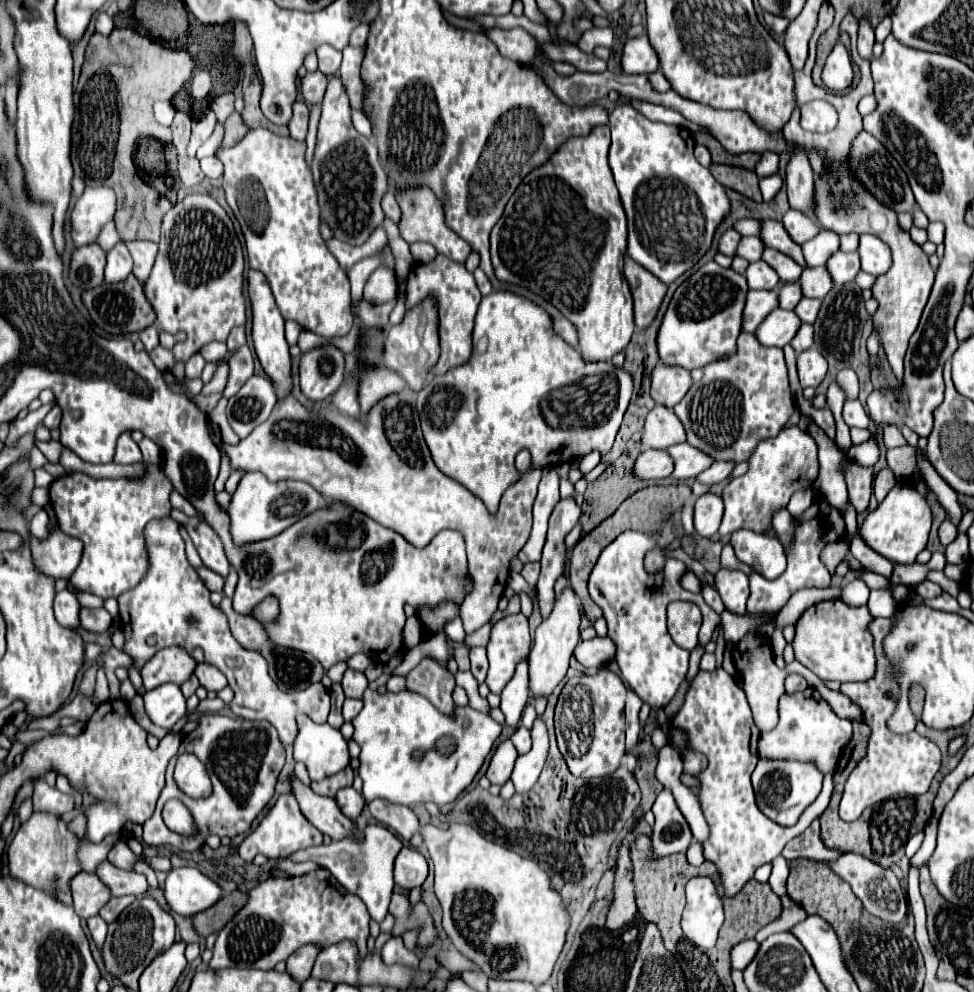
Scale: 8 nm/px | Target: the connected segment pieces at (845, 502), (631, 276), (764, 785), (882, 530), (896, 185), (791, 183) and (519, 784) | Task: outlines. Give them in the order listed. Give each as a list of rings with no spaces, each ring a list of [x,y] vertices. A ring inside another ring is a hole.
[[[810,420],[808,424],[808,432],[810,436],[816,440],[818,444],[818,458],[820,458],[820,472],[818,472],[818,480],[816,480],[816,488],[820,494],[828,496],[828,502],[834,504],[838,510],[844,512],[844,520],[846,520],[846,530],[852,536],[852,540],[858,540],[858,522],[856,522],[856,510],[850,502],[848,496],[848,488],[842,476],[842,462],[844,462],[844,454],[838,450],[838,446],[824,434],[822,428],[816,426],[814,420]]]
[[[626,256],[624,276],[630,284],[630,290],[634,292],[636,326],[640,330],[644,330],[654,322],[654,318],[662,306],[662,300],[666,296],[668,286],[662,284],[654,274],[646,272],[646,268],[642,268],[634,260],[630,260],[630,256]]]
[[[760,758],[756,770],[752,772],[752,786],[756,794],[758,808],[776,824],[794,826],[800,814],[816,800],[822,788],[822,772],[814,762],[798,760],[768,760]]]
[[[906,482],[906,484],[896,484],[896,488],[888,492],[884,502],[878,504],[878,508],[868,514],[868,518],[860,528],[860,536],[866,540],[870,548],[874,548],[890,562],[912,564],[918,552],[926,548],[930,528],[932,528],[930,504],[910,482]]]
[[[862,132],[858,140],[854,140],[854,152],[850,156],[850,166],[856,172],[856,176],[862,178],[866,190],[870,190],[874,196],[880,196],[884,204],[888,204],[896,212],[912,212],[916,200],[914,200],[914,194],[910,190],[904,170],[898,166],[894,156],[884,148],[884,144],[876,140],[872,134]]]
[[[794,148],[786,166],[786,188],[790,208],[812,214],[814,202],[814,172],[802,148]]]
[[[540,716],[536,718],[530,732],[532,732],[532,750],[528,754],[518,756],[512,772],[512,782],[518,794],[526,794],[532,790],[548,754],[548,734]]]

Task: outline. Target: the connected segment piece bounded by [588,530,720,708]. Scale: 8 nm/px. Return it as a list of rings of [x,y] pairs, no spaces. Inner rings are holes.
[[[636,530],[622,532],[600,554],[590,574],[588,590],[594,604],[598,604],[604,612],[604,618],[608,622],[608,636],[618,646],[616,662],[622,670],[624,682],[630,688],[634,688],[634,692],[642,698],[642,702],[650,704],[652,708],[664,708],[676,694],[680,682],[684,680],[690,660],[690,652],[676,646],[666,630],[666,606],[674,600],[686,600],[698,604],[704,616],[698,638],[700,646],[706,646],[712,640],[712,634],[720,624],[720,616],[704,602],[702,596],[682,588],[680,580],[688,570],[684,562],[666,556],[662,570],[648,572],[644,568],[644,556],[654,548],[658,548],[658,544],[652,536]]]

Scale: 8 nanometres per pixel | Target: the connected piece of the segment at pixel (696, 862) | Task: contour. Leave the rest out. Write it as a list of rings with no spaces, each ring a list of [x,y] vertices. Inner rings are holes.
[[[694,840],[694,842],[690,844],[690,848],[688,848],[686,856],[688,856],[688,860],[690,860],[690,864],[692,864],[692,866],[700,866],[700,864],[706,860],[706,858],[704,858],[704,854],[702,854],[702,844],[700,844],[698,840]]]

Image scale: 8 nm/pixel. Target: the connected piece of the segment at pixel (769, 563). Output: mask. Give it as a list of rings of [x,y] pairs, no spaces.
[[[740,529],[730,538],[736,558],[748,564],[764,578],[778,578],[786,570],[786,554],[776,538]]]

